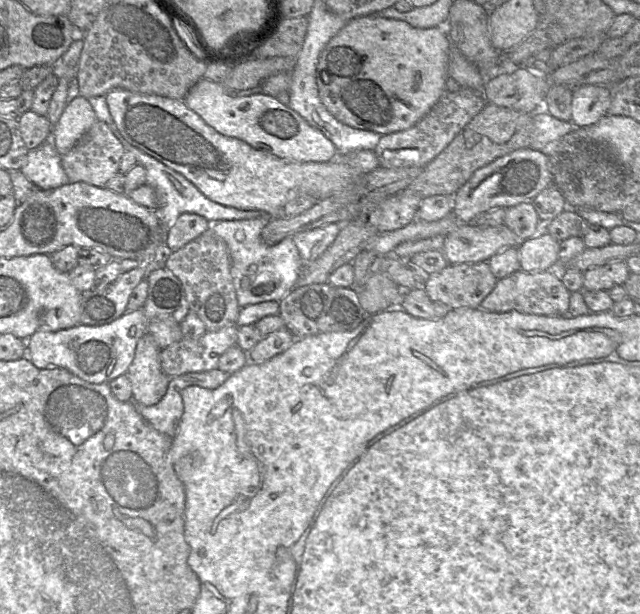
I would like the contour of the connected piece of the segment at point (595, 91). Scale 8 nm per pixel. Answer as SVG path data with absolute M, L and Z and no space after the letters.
M583 85L573 90L572 118L575 128L588 127L606 116L611 104L610 87Z

